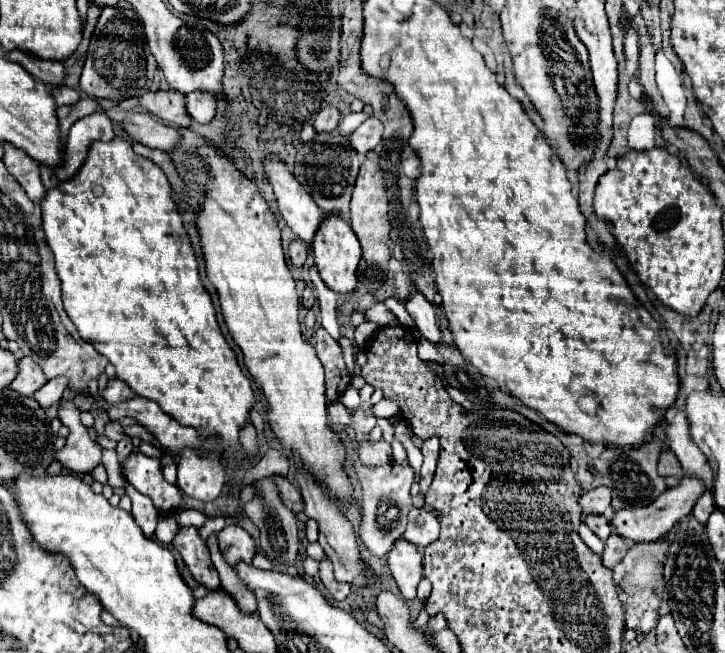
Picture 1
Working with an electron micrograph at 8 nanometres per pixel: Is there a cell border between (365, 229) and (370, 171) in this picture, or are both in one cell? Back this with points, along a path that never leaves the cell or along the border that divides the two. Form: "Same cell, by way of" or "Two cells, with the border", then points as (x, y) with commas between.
Same cell, by way of (370, 183)

